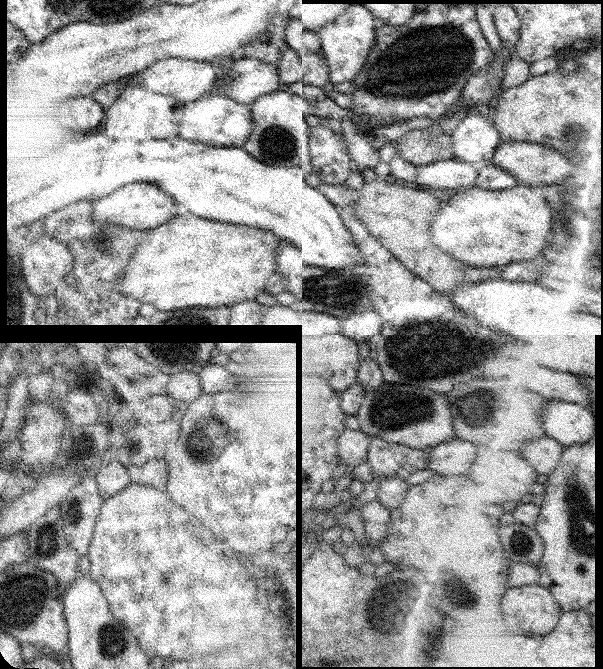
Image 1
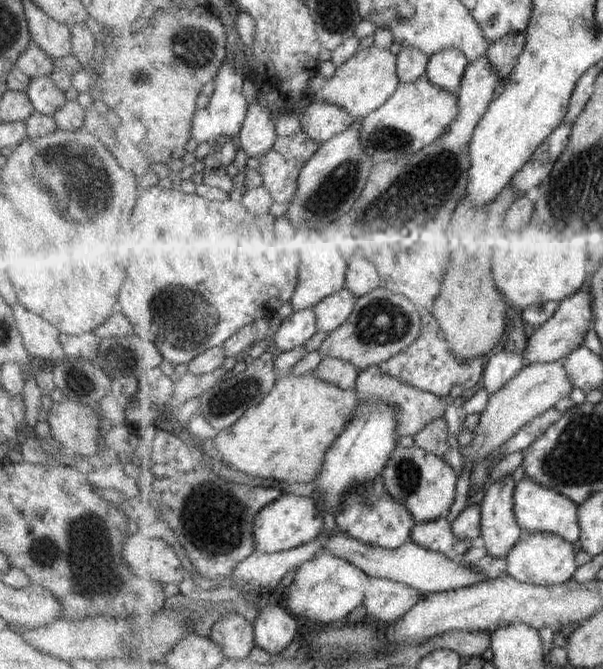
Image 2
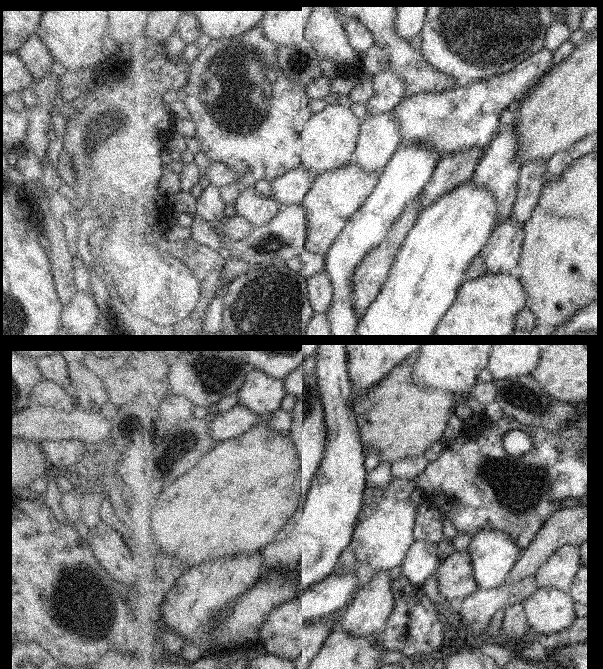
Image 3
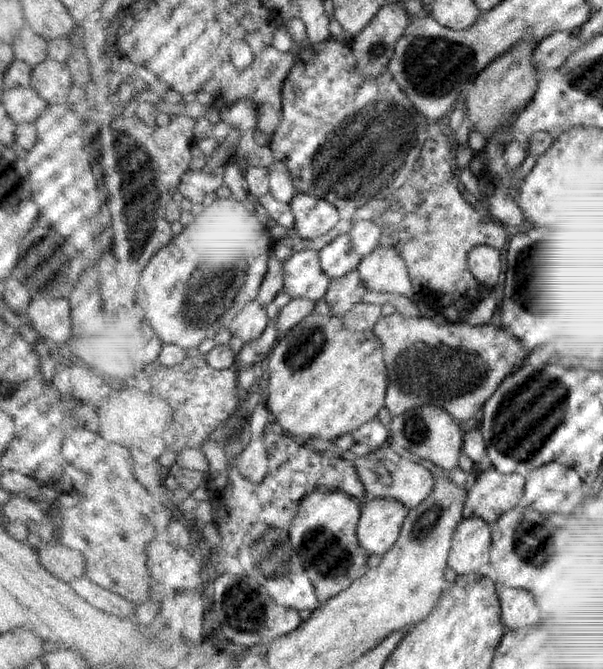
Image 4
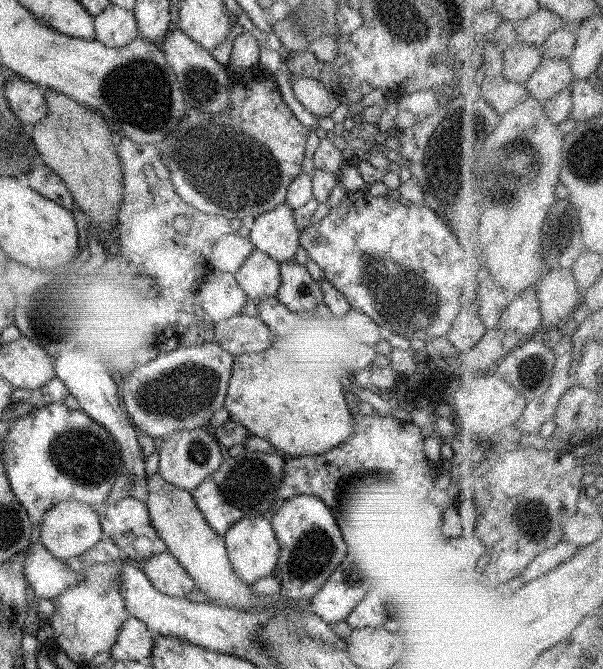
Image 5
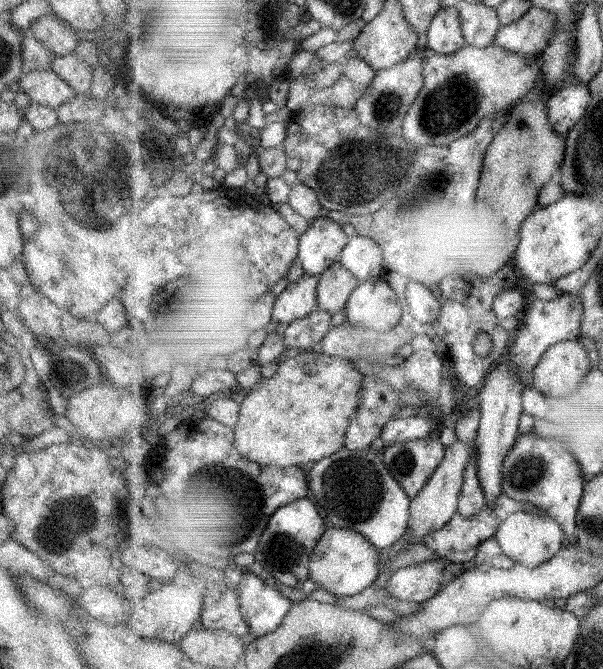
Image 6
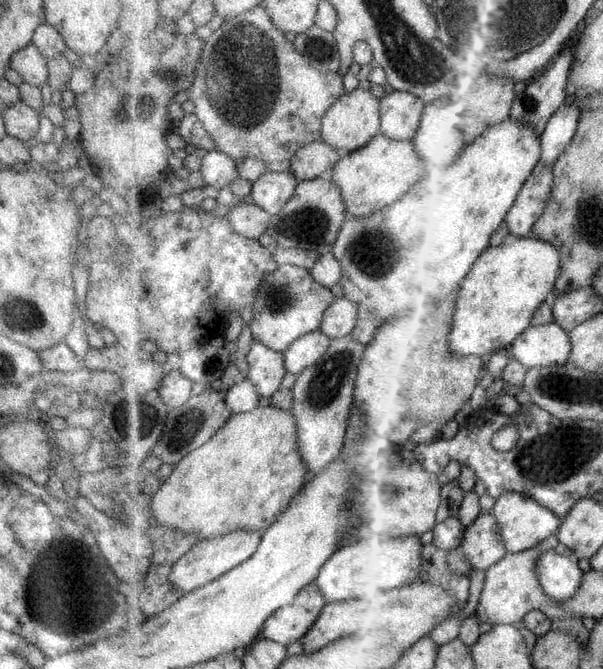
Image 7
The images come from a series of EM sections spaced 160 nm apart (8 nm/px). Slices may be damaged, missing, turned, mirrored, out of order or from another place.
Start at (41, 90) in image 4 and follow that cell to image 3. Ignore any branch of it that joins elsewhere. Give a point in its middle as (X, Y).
(8, 127)

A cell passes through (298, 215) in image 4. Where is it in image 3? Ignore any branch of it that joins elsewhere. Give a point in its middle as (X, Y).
(271, 315)

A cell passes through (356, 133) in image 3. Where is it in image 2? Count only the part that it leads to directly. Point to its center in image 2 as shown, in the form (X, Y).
(365, 84)

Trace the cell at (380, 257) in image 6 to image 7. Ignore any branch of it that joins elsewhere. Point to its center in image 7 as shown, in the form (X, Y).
(341, 319)

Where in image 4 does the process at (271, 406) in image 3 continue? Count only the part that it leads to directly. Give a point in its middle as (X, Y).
(305, 278)

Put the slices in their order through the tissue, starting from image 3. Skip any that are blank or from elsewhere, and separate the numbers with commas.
3, 7, 1, 2, 6, 5, 4

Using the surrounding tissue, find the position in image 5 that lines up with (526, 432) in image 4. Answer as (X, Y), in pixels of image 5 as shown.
(91, 461)

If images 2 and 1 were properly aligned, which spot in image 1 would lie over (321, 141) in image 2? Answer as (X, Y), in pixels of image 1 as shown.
(444, 451)

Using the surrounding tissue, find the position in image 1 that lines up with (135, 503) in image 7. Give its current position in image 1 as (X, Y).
(79, 308)

